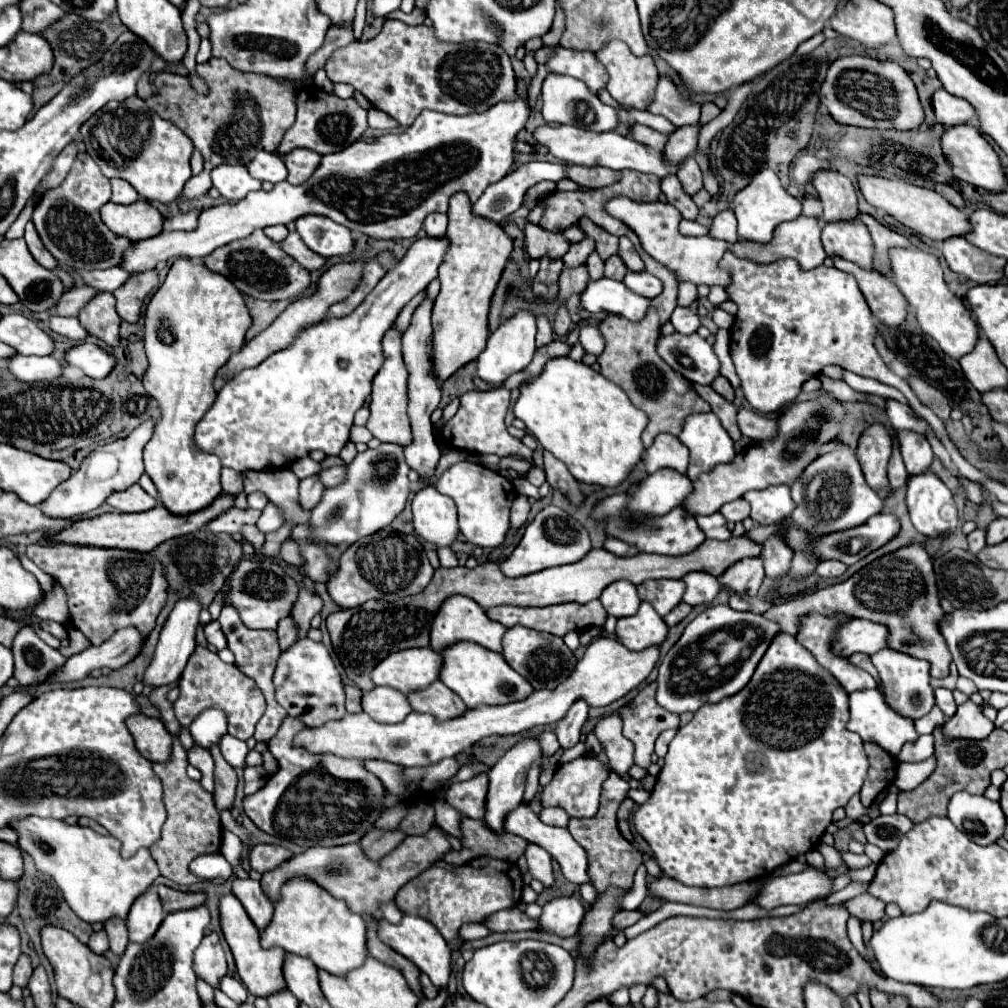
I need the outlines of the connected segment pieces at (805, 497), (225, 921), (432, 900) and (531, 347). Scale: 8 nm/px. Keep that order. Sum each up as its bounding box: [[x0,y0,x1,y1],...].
[[791,445,883,535],[221,895,287,997],[395,855,523,947],[477,309,537,385]]

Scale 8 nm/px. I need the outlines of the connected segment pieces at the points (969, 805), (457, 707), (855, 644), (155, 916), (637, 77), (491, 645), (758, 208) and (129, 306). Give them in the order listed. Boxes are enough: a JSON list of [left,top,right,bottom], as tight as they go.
[[947,793,1005,845],[409,681,467,721],[835,619,887,655],[127,889,165,943],[595,39,659,111],[431,595,505,653],[733,169,801,243],[113,271,159,323]]

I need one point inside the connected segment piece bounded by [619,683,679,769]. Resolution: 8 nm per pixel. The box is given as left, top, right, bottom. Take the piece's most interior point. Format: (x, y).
(643, 719)

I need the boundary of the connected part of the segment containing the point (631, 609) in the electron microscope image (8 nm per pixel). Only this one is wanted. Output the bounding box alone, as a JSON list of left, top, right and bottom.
[599,581,641,619]

